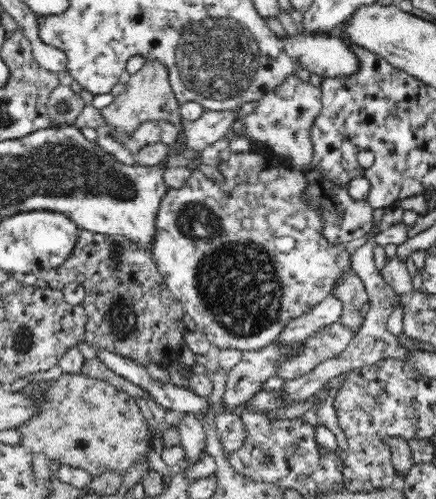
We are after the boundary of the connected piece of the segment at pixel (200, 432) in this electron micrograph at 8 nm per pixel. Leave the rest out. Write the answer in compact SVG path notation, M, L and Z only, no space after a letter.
M186 412L182 415L177 428L180 434L179 443L186 450L185 460L190 460L190 462L200 460L206 447L206 434L200 417Z

